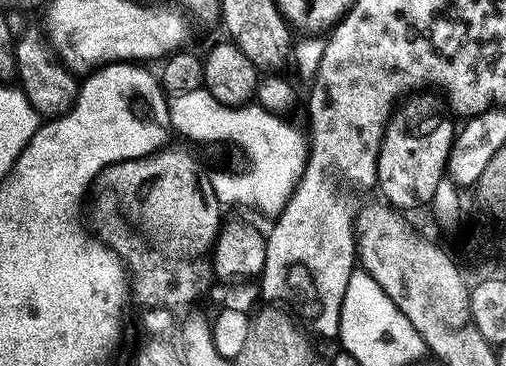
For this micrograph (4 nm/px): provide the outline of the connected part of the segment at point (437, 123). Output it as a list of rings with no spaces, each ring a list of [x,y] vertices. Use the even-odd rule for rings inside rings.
[[[413,96],[390,115],[377,155],[375,184],[381,187],[384,199],[393,208],[406,210],[432,201],[436,186],[446,175],[454,135],[455,124],[453,128],[451,121],[437,113],[437,100],[433,96]]]

